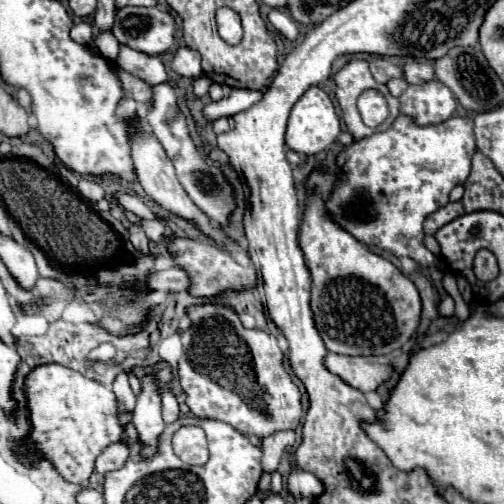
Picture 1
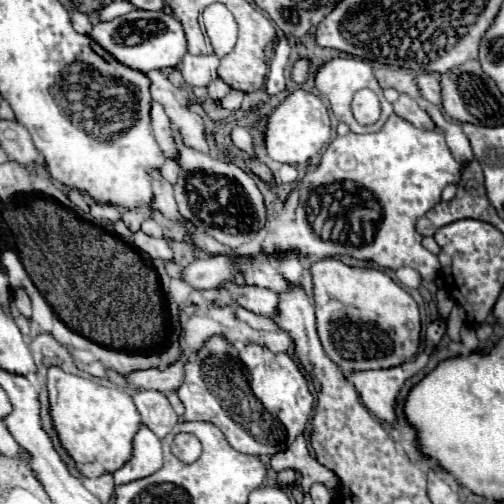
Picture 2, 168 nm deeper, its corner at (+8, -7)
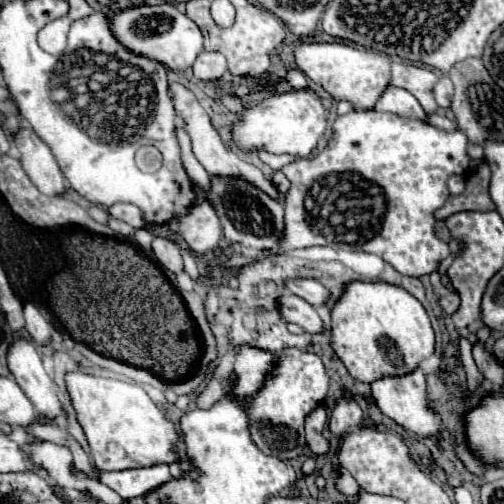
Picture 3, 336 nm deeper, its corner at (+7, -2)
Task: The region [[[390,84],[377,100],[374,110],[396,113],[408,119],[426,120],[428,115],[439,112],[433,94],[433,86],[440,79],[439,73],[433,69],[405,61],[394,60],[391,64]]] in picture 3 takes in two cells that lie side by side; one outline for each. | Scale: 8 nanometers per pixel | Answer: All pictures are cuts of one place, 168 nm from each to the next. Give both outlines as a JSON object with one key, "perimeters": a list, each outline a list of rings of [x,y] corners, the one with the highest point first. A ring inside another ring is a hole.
{"perimeters":[[[[394,60],[391,64],[390,84],[403,88],[414,95],[427,115],[439,112],[433,94],[433,86],[440,79],[433,69],[405,61]]],[[[391,84],[385,88],[383,95],[377,100],[374,110],[396,113],[408,119],[426,120],[428,116],[414,95]]]]}

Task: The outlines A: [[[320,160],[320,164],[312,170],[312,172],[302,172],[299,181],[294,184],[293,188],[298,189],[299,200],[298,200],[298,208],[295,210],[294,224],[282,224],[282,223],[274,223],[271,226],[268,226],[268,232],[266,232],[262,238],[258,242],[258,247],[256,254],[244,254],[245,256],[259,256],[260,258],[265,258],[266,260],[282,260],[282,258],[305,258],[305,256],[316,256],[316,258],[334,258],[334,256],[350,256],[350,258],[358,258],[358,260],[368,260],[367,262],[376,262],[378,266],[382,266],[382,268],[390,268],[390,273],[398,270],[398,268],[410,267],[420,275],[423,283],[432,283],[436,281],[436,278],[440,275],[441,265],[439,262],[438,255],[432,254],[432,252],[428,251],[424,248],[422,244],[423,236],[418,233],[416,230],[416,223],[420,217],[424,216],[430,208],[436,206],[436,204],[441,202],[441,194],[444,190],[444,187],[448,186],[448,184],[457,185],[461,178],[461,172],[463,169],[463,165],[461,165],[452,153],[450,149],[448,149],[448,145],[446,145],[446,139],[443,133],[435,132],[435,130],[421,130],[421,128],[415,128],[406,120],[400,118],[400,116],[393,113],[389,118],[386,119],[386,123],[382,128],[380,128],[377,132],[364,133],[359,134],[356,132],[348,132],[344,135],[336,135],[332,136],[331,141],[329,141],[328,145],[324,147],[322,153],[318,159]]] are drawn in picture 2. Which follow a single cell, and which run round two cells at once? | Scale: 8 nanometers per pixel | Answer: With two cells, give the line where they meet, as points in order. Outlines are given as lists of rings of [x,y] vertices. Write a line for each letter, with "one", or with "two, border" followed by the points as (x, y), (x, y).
A: one

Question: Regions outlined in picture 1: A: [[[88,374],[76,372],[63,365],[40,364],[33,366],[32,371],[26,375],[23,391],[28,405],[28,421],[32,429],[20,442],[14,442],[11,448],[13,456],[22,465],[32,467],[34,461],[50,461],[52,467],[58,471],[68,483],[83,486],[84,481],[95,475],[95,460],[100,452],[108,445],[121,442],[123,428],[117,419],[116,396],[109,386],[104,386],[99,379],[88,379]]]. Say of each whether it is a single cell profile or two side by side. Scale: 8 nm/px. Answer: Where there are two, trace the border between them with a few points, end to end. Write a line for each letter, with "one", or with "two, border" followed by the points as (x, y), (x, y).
A: one

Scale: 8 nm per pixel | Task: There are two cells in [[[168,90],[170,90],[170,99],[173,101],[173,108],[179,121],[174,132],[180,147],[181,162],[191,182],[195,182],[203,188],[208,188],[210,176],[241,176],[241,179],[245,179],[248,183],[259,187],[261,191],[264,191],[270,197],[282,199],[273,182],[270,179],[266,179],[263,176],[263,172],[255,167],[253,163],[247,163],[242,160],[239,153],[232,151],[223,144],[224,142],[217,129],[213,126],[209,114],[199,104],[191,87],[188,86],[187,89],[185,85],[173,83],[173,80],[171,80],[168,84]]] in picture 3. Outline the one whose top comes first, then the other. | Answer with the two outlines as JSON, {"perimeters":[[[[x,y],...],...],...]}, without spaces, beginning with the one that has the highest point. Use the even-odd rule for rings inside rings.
{"perimeters":[[[[171,80],[168,84],[168,90],[170,90],[170,99],[173,101],[173,108],[176,111],[177,119],[184,126],[185,132],[189,134],[193,155],[197,158],[198,163],[201,163],[205,171],[209,173],[209,176],[241,176],[241,179],[245,179],[248,183],[259,187],[261,191],[264,191],[270,197],[282,199],[273,182],[270,179],[266,179],[263,176],[263,172],[255,167],[253,163],[247,163],[242,160],[239,153],[232,151],[228,146],[223,144],[224,142],[217,129],[213,126],[209,114],[199,104],[191,87],[188,86],[187,89],[185,85],[173,83],[173,80]]],[[[179,122],[176,124],[174,132],[180,147],[181,162],[189,180],[203,188],[208,188],[210,184],[209,173],[205,171],[204,167],[201,166],[201,163],[198,163],[197,158],[193,155],[189,134],[185,132],[184,126]]]]}

